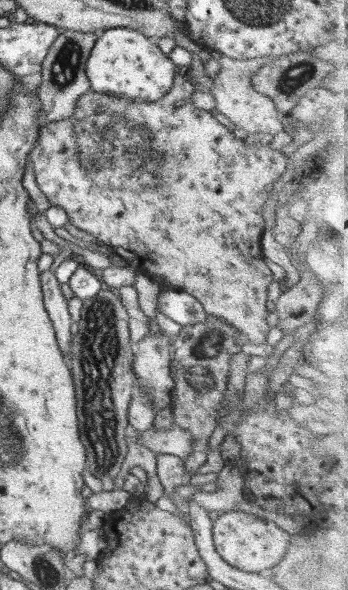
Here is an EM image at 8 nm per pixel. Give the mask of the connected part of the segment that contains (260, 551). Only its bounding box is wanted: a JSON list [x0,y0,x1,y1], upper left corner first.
[212,510,290,572]

